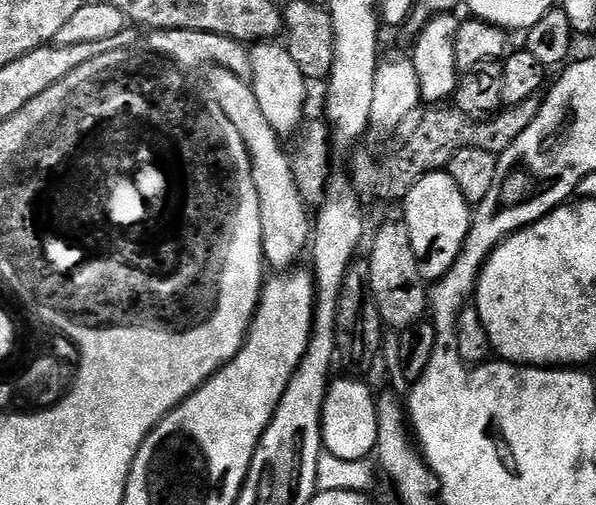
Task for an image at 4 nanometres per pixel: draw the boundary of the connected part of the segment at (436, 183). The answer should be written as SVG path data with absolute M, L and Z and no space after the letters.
M447 170L426 174L414 185L402 201L402 223L410 234L410 246L414 246L414 258L425 281L435 282L443 278L454 266L464 245L466 234L472 225L473 205L462 198L454 178Z

